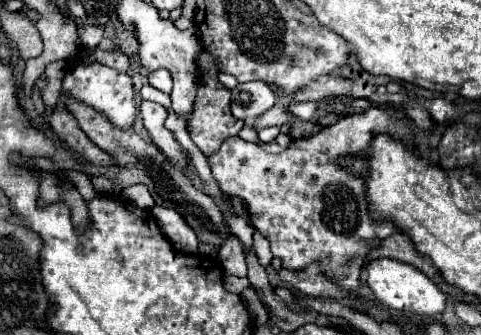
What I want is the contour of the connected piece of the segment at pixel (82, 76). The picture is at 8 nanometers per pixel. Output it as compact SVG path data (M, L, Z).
M90 64L90 66L70 66L66 70L64 78L64 88L68 94L72 94L76 100L100 110L106 114L106 118L116 126L116 128L132 128L134 116L136 116L136 106L134 106L134 88L132 80L128 74L122 74L114 68L108 68L104 64Z

